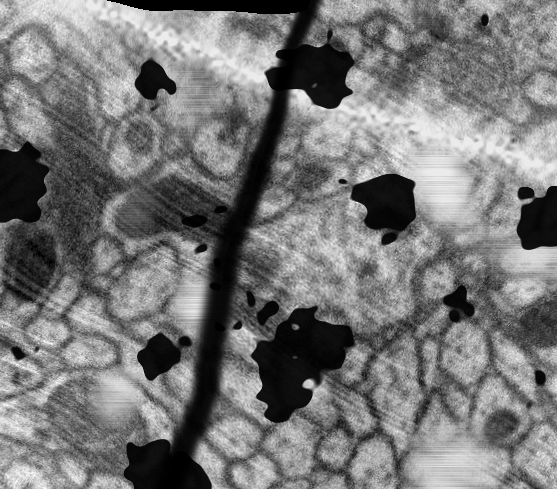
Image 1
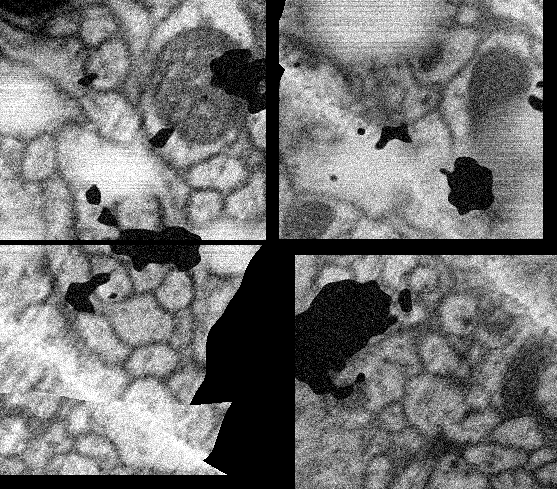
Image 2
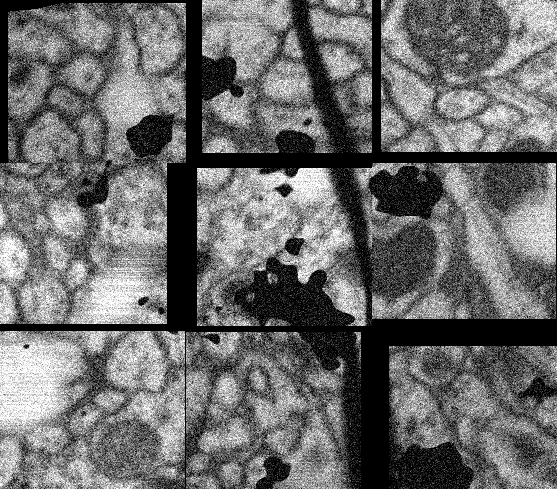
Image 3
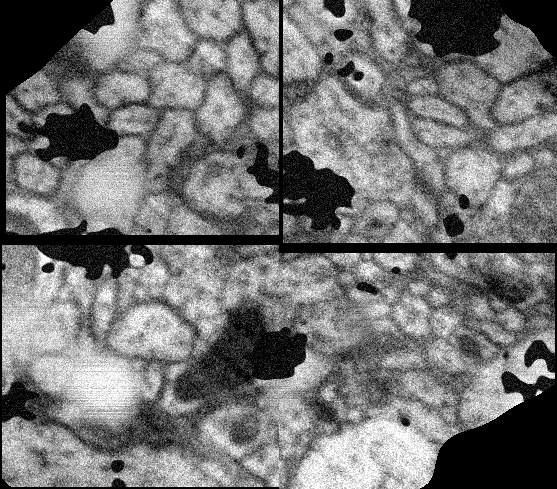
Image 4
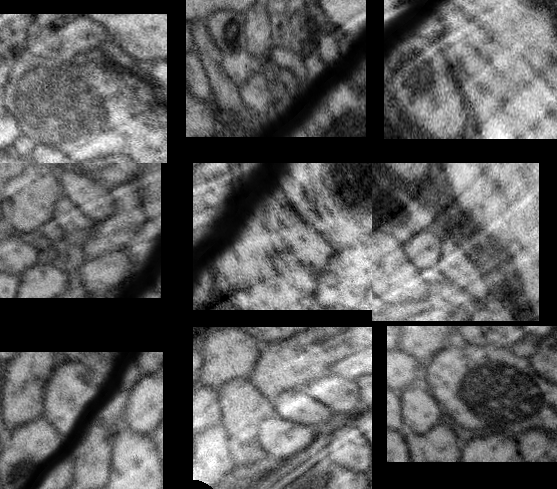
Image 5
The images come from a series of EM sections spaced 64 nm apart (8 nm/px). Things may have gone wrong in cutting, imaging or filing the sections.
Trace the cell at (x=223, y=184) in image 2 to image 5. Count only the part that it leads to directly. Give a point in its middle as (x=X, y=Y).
(x=421, y=409)

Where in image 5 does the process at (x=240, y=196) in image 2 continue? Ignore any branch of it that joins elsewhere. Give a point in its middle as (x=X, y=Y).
(x=442, y=447)

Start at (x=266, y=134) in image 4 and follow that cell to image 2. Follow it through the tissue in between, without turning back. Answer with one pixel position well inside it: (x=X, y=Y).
(x=44, y=321)

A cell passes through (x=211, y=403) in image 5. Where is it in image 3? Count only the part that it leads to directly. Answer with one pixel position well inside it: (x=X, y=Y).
(x=211, y=44)

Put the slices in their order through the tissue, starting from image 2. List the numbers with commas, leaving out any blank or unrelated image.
2, 3, 1, 4, 5

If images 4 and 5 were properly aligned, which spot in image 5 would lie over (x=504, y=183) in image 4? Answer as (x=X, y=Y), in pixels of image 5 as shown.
(x=76, y=156)

